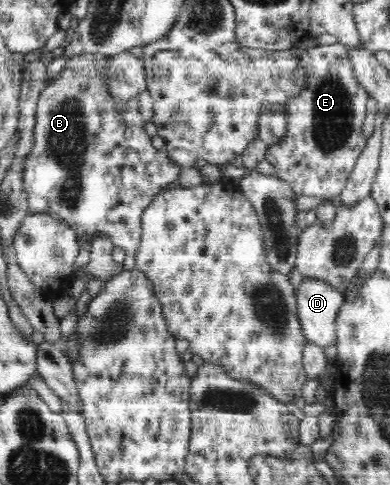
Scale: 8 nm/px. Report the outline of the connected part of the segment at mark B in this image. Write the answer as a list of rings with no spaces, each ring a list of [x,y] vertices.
[[[92,53],[67,57],[65,69],[41,91],[33,129],[33,149],[23,167],[23,187],[27,192],[29,212],[53,214],[77,232],[77,239],[86,233],[90,243],[95,234],[105,233],[115,247],[123,249],[127,255],[135,255],[142,238],[144,209],[165,186],[177,181],[183,169],[167,157],[165,150],[155,149],[152,138],[145,133],[138,98],[123,104],[109,95],[104,82],[104,67],[109,60],[110,57]]]

